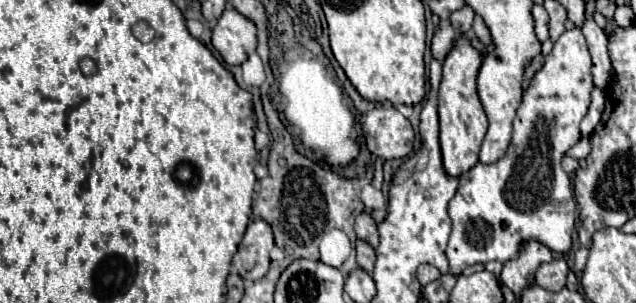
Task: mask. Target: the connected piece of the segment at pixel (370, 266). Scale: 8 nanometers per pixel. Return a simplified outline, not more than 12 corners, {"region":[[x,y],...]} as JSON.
{"region":[[356,240],[356,260],[366,272],[374,270],[374,248]]}

